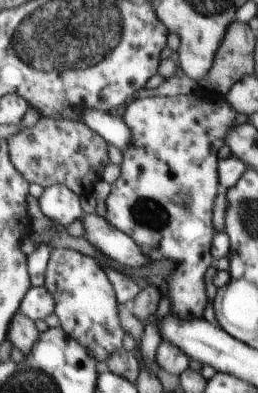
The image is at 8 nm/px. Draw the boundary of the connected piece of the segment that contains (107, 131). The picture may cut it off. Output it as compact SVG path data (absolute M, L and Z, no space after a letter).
M85 109L79 121L85 122L91 129L100 133L110 144L120 147L123 151L132 143L132 133L121 117L121 112L104 112Z

